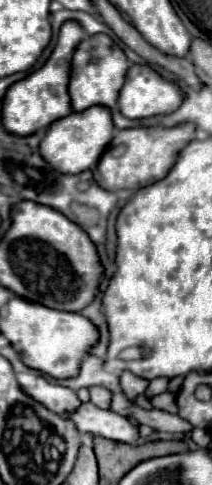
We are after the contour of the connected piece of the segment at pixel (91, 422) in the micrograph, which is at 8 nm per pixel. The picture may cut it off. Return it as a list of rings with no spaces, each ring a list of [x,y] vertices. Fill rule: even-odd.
[[[81,403],[75,411],[63,413],[63,417],[71,419],[79,433],[91,433],[91,435],[99,435],[123,443],[133,443],[137,439],[137,431],[127,417],[117,415],[109,409],[105,411],[93,407],[93,403]]]

